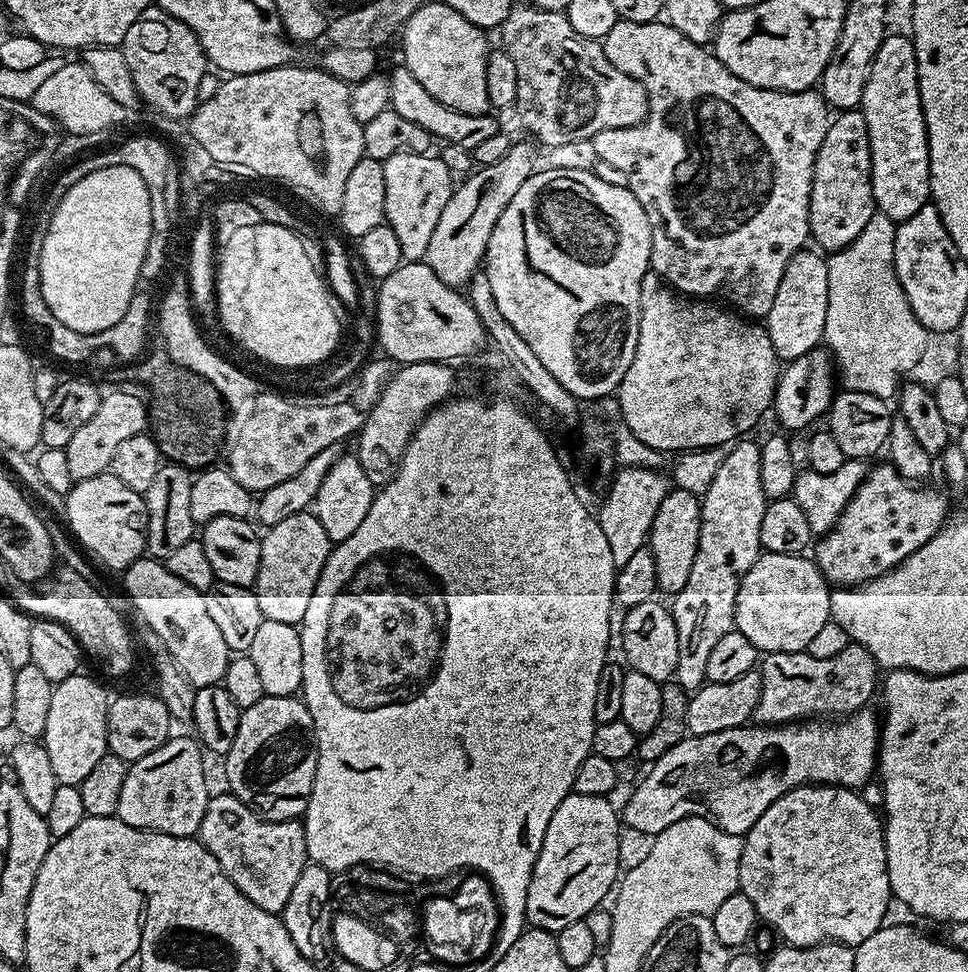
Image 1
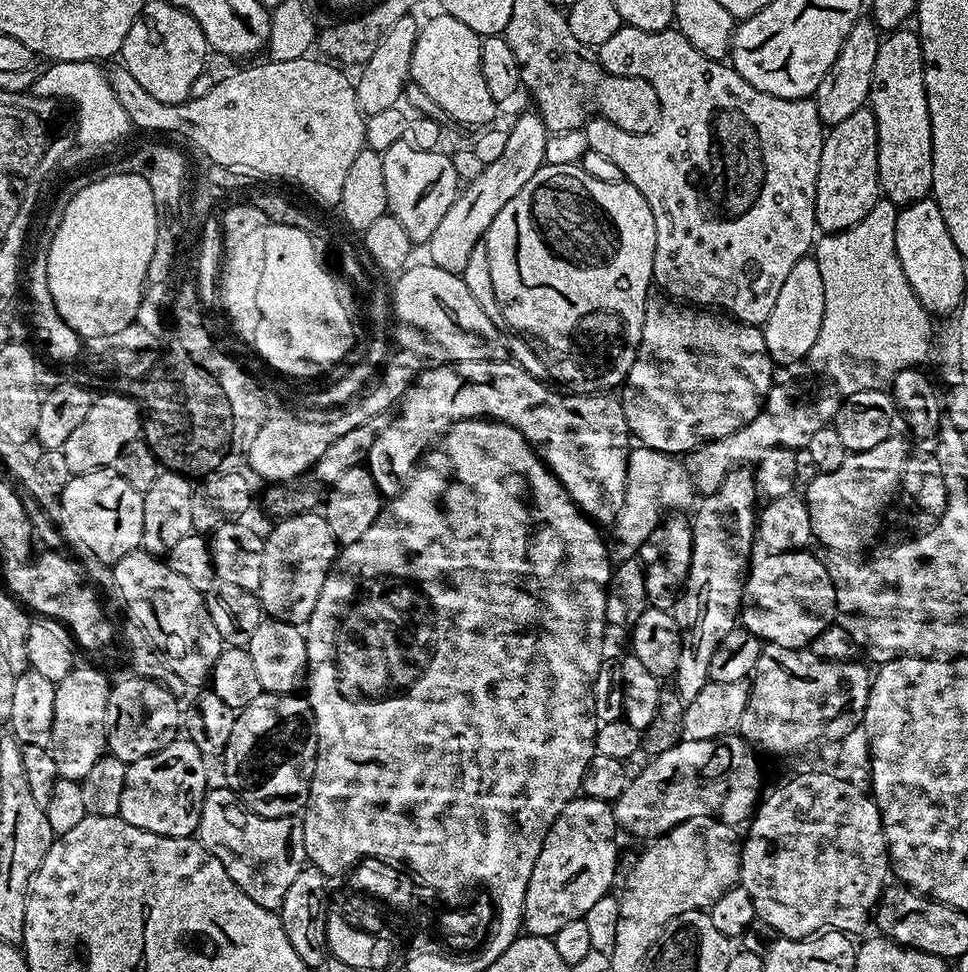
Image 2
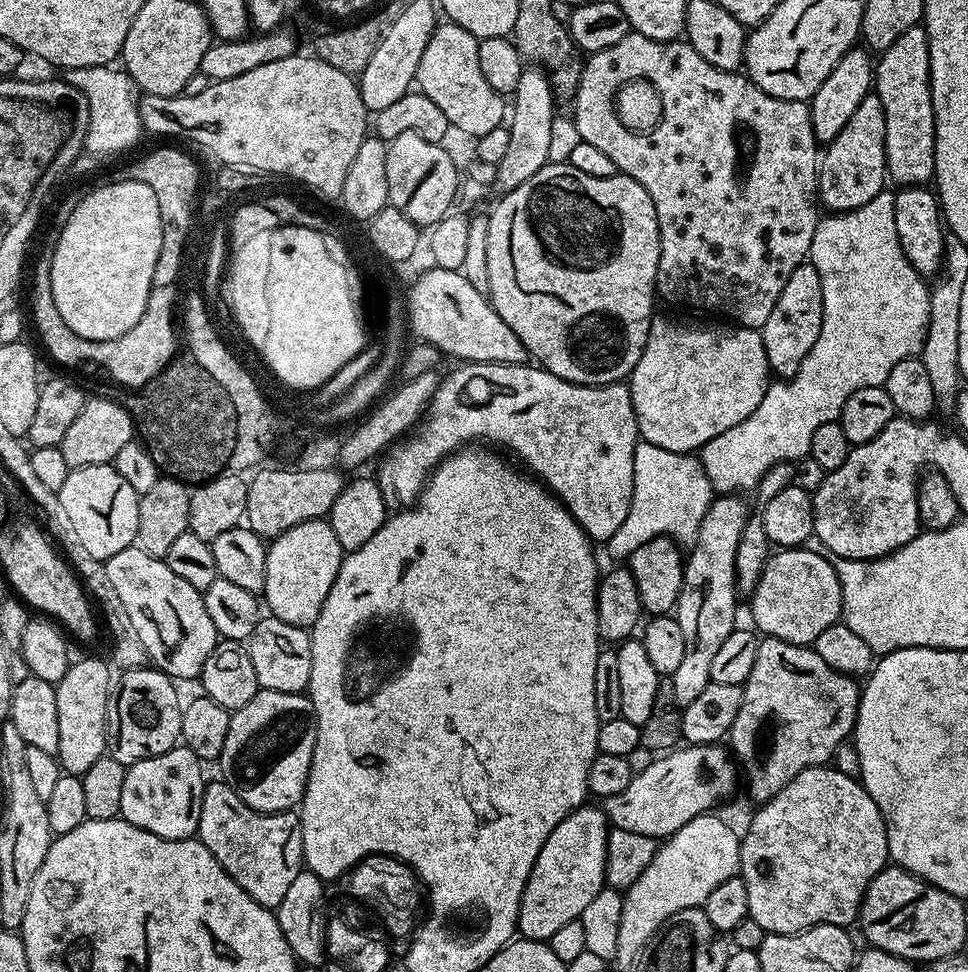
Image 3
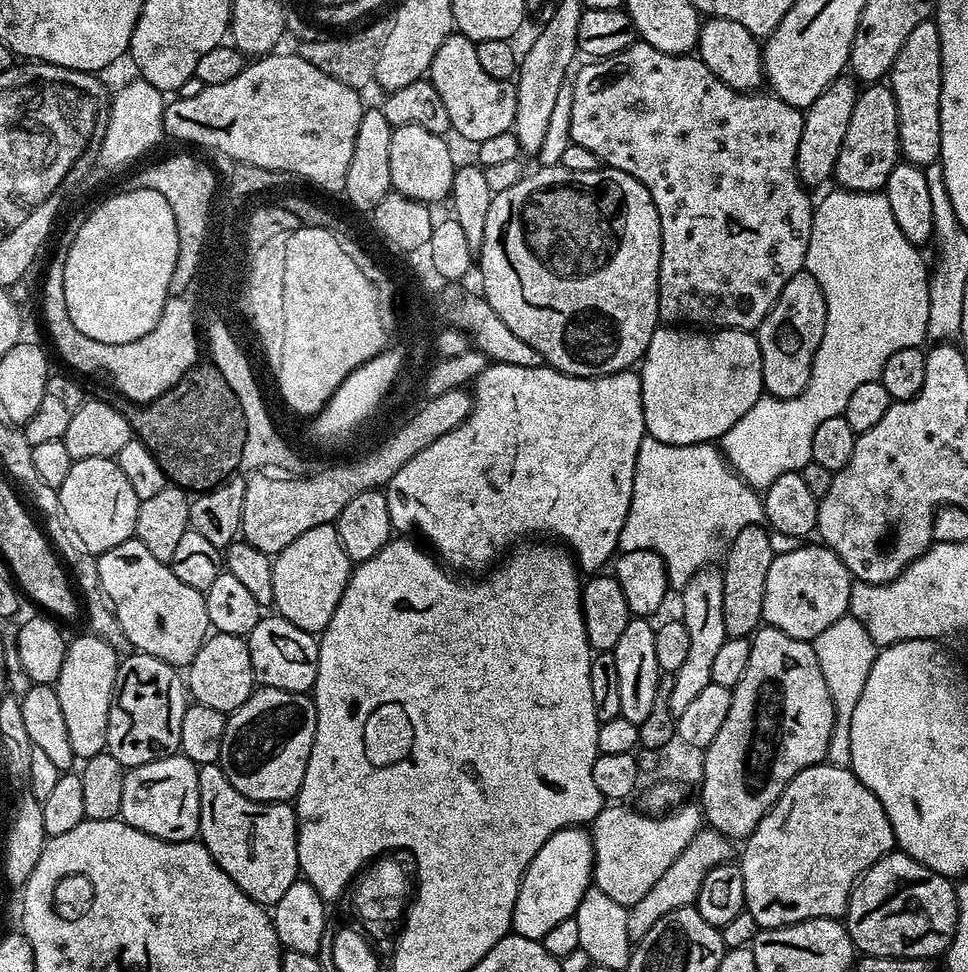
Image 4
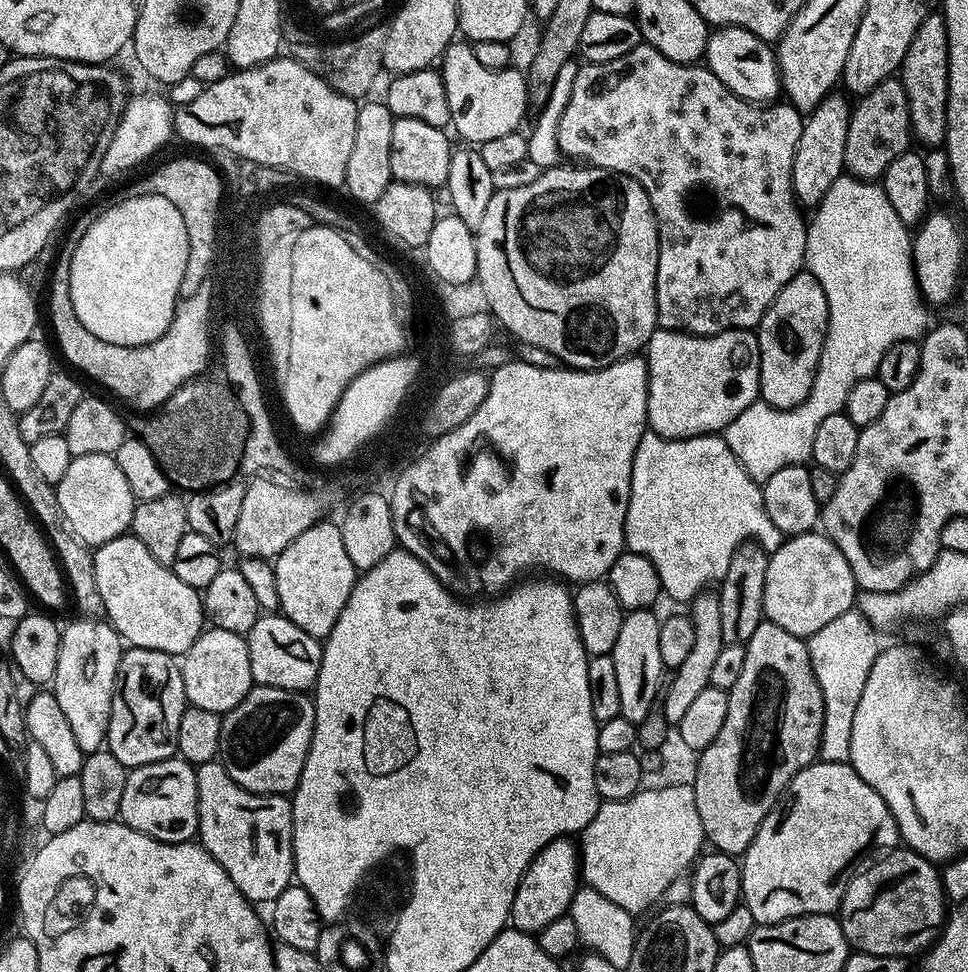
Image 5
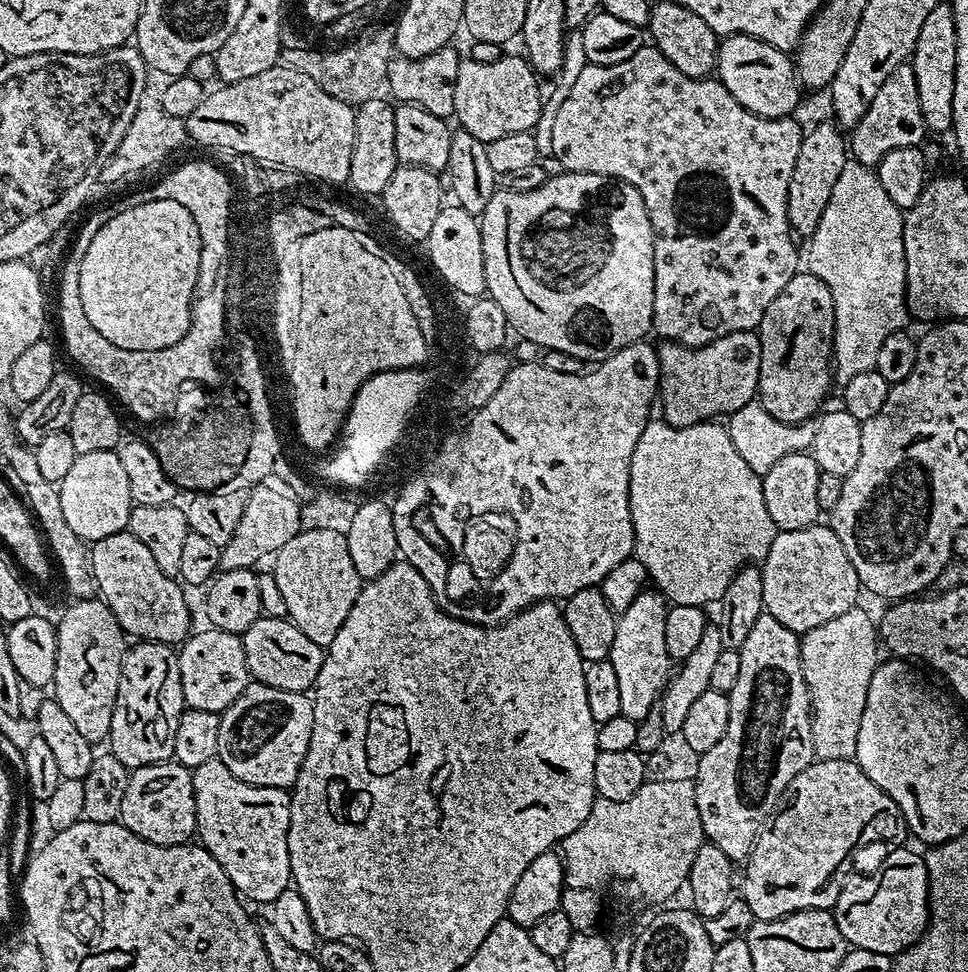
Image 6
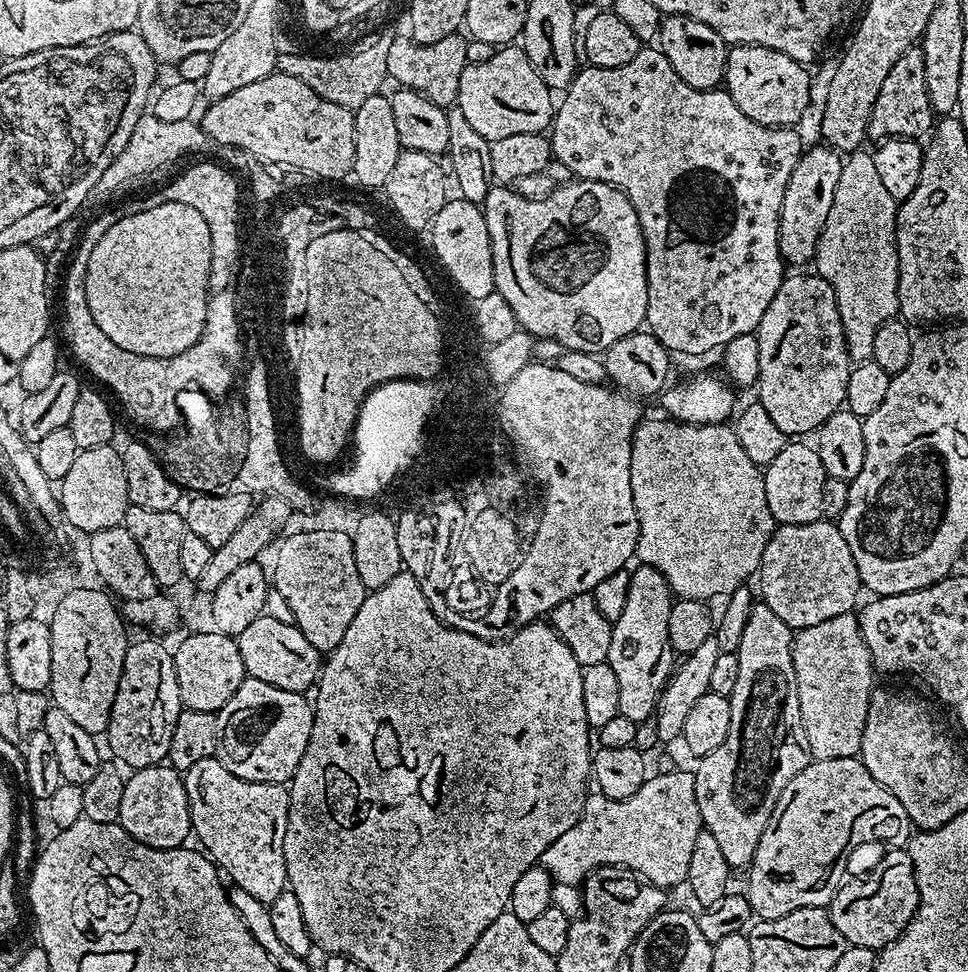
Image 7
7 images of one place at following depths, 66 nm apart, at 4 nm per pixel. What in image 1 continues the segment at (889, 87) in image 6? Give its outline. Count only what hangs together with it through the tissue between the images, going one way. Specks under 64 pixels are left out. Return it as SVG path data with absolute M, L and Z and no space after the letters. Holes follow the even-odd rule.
M860 110L837 111L831 117L826 138L822 138L822 146L818 146L818 154L814 158L808 219L811 239L814 244L816 240L815 247L825 253L840 252L850 246L850 242L854 242L862 230L866 230L866 222L870 222L876 213L866 118Z

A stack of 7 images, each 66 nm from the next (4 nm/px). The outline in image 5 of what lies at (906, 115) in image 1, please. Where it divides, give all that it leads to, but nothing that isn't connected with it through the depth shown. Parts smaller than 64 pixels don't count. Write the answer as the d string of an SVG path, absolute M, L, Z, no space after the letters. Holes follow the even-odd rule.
M933 12L923 20L907 47L898 76L907 92L913 137L924 146L943 145L947 139L949 40L941 13Z

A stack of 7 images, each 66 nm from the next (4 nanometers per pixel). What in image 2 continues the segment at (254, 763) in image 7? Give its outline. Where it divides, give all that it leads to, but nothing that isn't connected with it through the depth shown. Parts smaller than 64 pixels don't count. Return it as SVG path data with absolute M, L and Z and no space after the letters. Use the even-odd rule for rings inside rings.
M261 692L250 706L236 713L234 730L222 757L223 783L259 816L297 815L307 805L316 765L316 719L300 694Z

